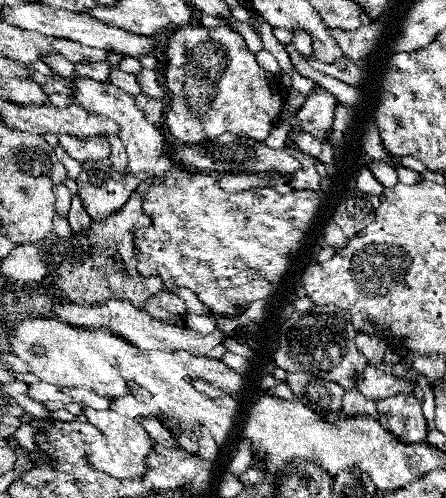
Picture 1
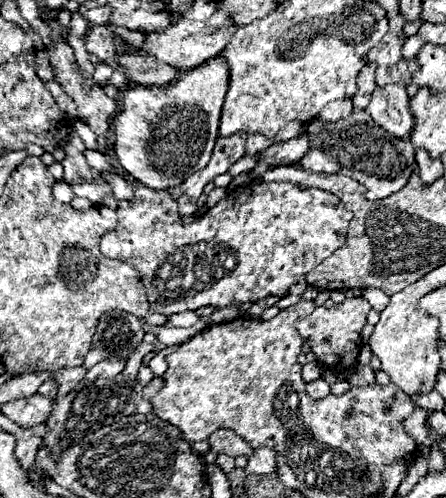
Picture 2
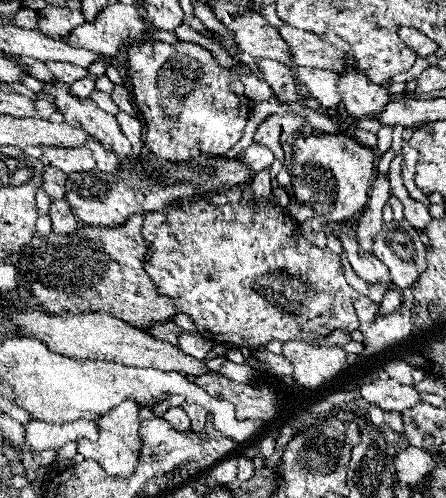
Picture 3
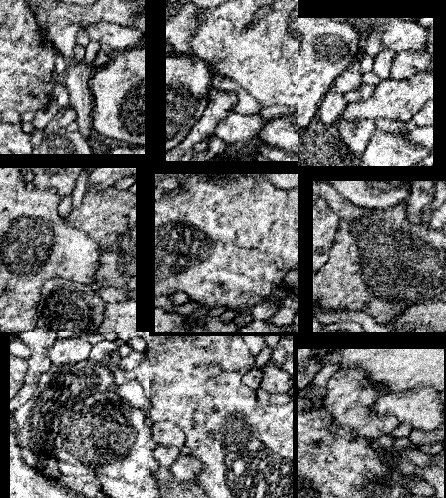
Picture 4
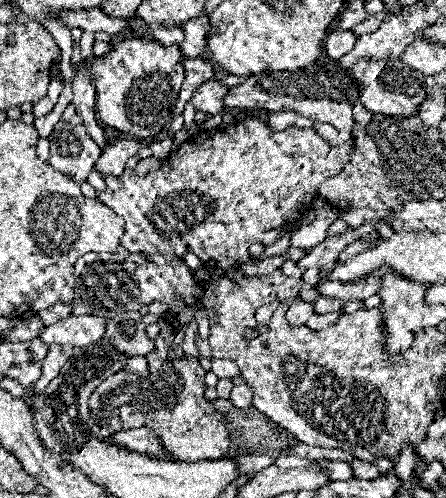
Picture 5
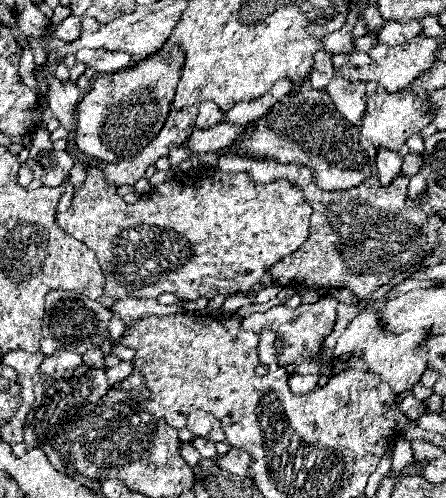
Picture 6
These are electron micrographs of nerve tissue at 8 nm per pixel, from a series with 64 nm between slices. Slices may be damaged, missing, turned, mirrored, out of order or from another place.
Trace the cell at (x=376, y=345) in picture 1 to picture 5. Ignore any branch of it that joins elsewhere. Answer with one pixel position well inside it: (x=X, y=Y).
(x=57, y=313)

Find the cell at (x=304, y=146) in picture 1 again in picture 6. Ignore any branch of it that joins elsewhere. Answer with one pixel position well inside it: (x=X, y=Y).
(x=221, y=136)

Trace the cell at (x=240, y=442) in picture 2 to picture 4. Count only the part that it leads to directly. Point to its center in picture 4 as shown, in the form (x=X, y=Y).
(x=168, y=434)

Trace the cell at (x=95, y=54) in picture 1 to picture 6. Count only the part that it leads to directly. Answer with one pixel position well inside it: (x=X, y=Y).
(x=396, y=33)

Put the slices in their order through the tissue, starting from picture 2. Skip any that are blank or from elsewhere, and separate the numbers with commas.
2, 6, 4, 5, 3, 1

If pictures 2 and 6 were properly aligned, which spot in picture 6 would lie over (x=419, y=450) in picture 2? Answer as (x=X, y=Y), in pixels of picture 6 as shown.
(x=390, y=437)

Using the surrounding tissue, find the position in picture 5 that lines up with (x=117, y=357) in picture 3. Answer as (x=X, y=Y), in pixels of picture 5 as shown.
(x=388, y=239)

